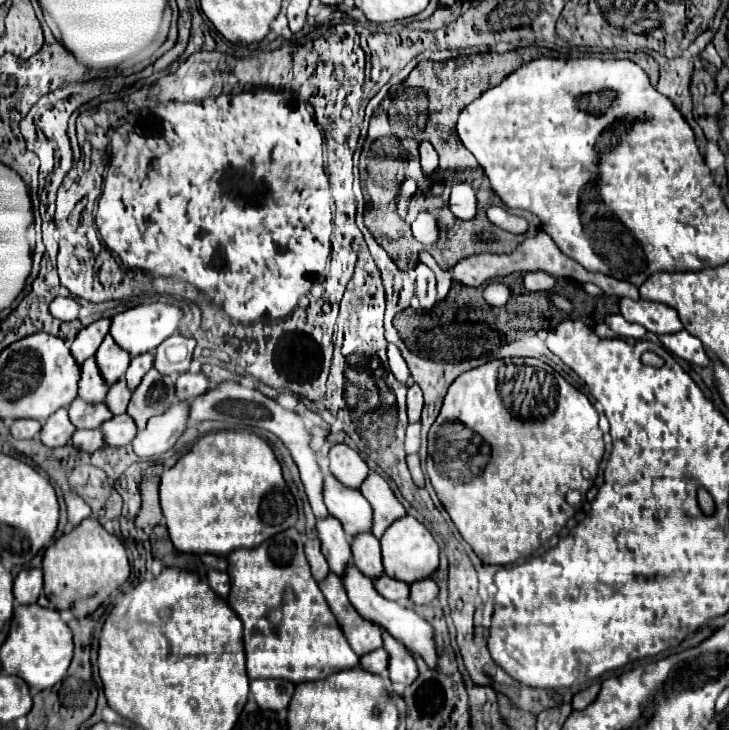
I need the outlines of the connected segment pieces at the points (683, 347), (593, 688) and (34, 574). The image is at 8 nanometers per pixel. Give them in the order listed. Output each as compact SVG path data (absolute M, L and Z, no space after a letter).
M685 329L679 331L679 333L673 333L673 335L661 335L659 341L677 357L689 361L689 363L695 363L695 365L701 365L701 367L707 367L709 365L709 355L705 351L705 347L701 345L699 339L695 339L693 335L689 335Z
M591 683L587 689L575 693L575 695L573 695L573 709L583 709L585 705L593 703L593 699L597 697L599 687L601 687L601 683Z
M25 569L15 577L13 595L17 603L37 603L43 591L43 571L41 569Z

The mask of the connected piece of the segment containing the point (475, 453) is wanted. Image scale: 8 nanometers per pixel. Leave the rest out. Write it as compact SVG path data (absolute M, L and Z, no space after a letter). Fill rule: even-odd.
M507 357L507 359L493 359L493 361L489 361L489 363L481 365L481 367L475 367L471 371L467 371L465 375L459 375L453 381L453 385L449 387L449 391L445 395L445 403L441 407L441 413L439 413L437 421L431 425L431 429L429 429L427 473L429 473L429 479L433 483L433 487L435 487L435 493L437 493L439 501L443 503L443 507L449 513L451 521L459 529L461 537L473 547L477 557L485 565L509 565L509 563L515 563L521 557L523 559L531 557L541 545L545 545L551 537L555 537L565 527L565 523L575 515L577 509L571 507L565 501L565 495L567 495L569 489L577 489L583 495L587 493L587 489L593 485L593 481L597 477L599 461L603 457L603 451L605 451L605 445L603 445L603 433L601 433L601 429L597 425L597 411L583 393L579 393L553 367L549 367L547 363L543 363L539 359ZM521 379L525 379L525 385L519 383Z

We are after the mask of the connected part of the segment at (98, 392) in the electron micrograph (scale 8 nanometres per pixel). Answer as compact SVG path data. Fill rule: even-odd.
M87 359L81 365L81 381L79 381L79 397L87 403L99 403L105 399L109 385L101 379L101 371L95 359Z

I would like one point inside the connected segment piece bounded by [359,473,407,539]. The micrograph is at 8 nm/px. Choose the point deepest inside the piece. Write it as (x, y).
(387, 508)

